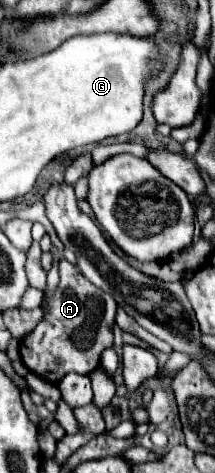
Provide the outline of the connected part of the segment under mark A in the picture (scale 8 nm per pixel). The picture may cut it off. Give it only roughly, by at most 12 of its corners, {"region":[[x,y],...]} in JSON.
{"region":[[60,258],[46,316],[20,340],[50,384],[112,346],[116,300]]}

